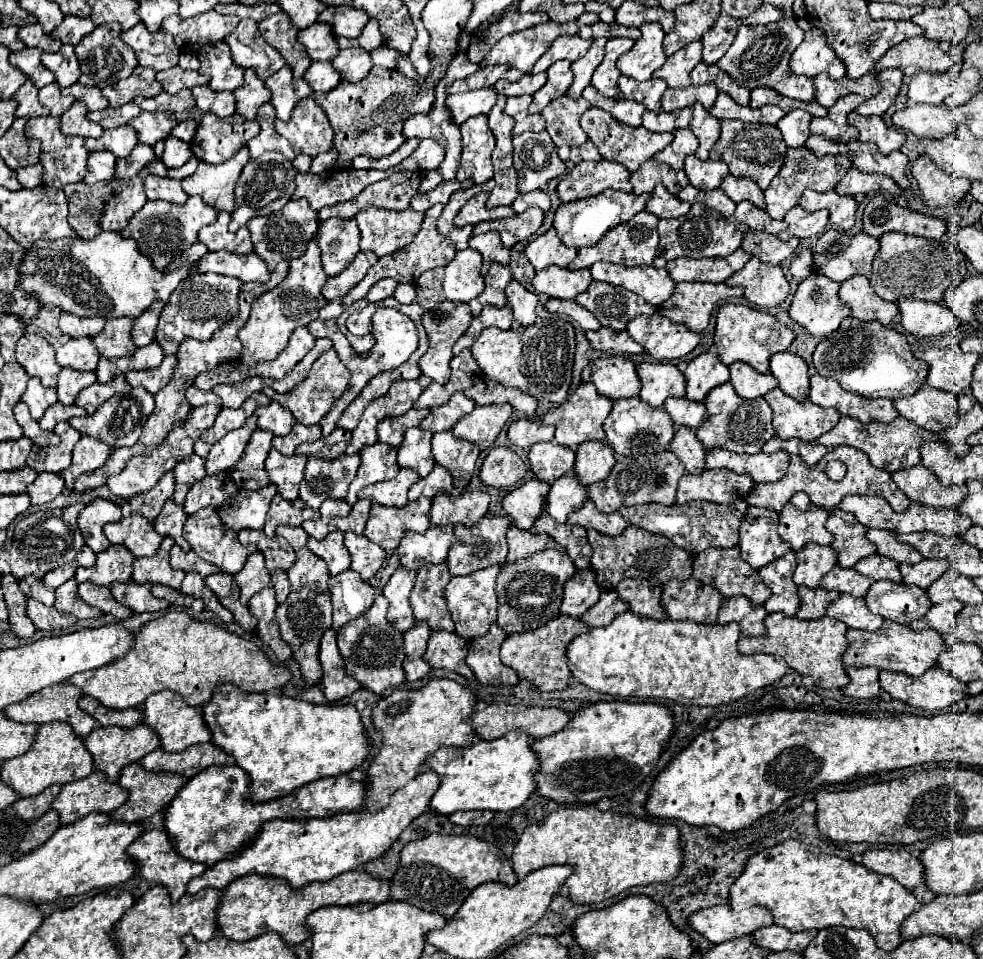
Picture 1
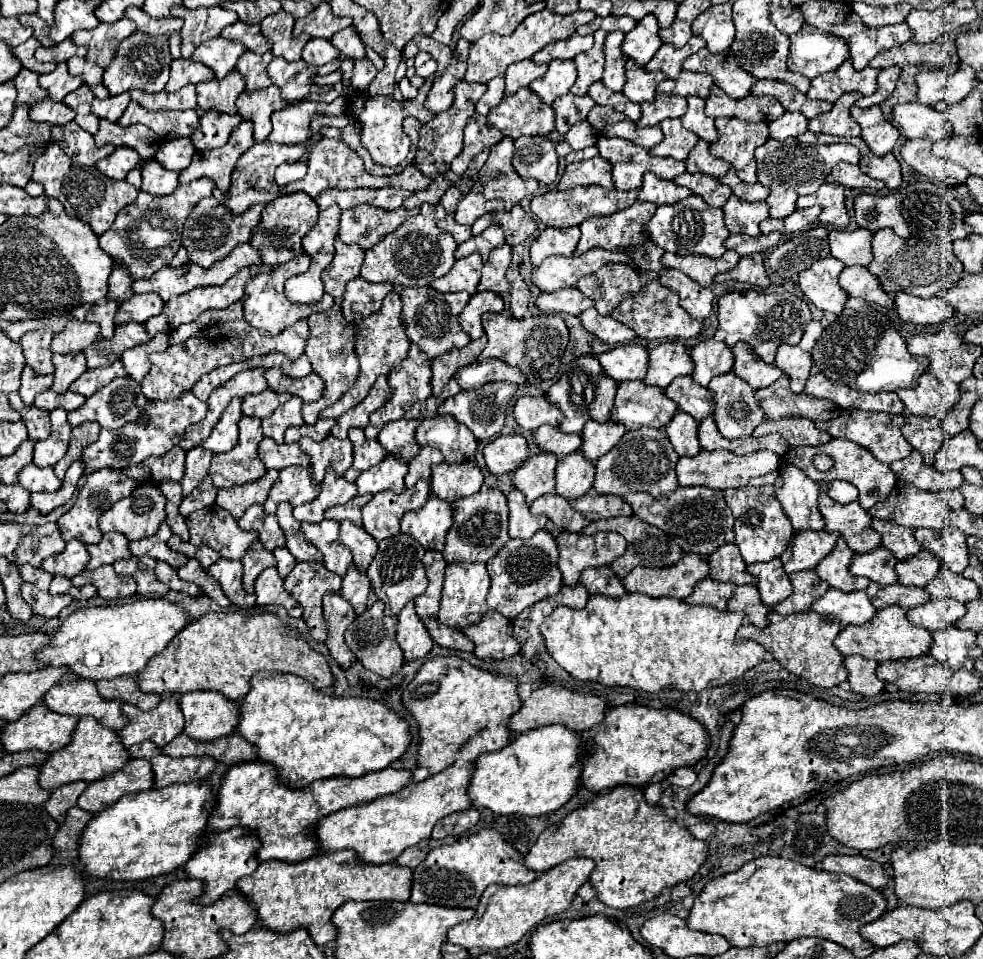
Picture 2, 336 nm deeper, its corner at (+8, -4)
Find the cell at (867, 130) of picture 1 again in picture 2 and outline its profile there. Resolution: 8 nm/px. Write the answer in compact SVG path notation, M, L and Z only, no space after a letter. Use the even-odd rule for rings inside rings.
M852 107L850 109L854 121L862 127L862 139L866 141L866 145L872 149L872 153L876 155L886 155L892 151L892 147L898 141L898 129L894 125L890 125L880 107L868 107L868 109L860 109L860 107Z

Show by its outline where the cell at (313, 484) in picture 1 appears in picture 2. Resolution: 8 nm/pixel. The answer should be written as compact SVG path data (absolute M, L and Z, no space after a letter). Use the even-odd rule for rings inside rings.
M328 435L320 443L312 441L310 437L304 437L298 443L300 443L300 449L306 449L306 453L312 457L312 469L314 469L316 481L324 479L328 467L332 467L332 469L336 469L336 473L344 475L344 471L352 465L350 439L336 439L334 435Z

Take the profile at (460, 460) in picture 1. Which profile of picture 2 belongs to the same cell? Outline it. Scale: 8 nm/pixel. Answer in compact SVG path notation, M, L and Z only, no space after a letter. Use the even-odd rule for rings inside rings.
M452 415L424 419L416 429L416 441L420 447L436 447L448 463L468 461L476 447L472 433L464 429L464 425L460 425Z

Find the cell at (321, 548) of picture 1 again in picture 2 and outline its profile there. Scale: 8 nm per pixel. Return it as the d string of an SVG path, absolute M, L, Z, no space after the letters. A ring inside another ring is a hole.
M324 519L320 523L304 523L302 531L304 531L306 539L322 551L324 567L330 569L332 573L344 575L348 565L352 563L352 553L338 539L340 523L328 521L328 519Z

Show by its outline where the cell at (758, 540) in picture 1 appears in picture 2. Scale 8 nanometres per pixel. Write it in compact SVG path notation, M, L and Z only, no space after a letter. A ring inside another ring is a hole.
M746 485L738 489L726 489L724 499L736 517L736 523L734 523L736 541L734 543L738 545L748 565L758 563L758 561L770 561L784 553L784 549L790 545L794 529L788 517L784 515L780 501L776 499L774 485L762 485L762 487Z

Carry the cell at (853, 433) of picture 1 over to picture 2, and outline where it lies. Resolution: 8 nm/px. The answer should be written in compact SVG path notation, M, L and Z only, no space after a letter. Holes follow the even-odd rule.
M844 409L836 419L830 421L818 421L816 427L828 431L832 437L844 437L848 441L854 441L874 453L876 459L882 463L892 463L898 457L908 457L912 447L908 441L904 441L900 429L904 425L902 415L890 415L890 413L874 413L874 411L862 411L862 409Z

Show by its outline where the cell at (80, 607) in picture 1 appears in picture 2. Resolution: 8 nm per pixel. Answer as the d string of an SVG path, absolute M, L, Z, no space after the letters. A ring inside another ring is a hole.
M56 575L56 577L52 579L48 591L50 591L52 595L60 595L60 593L70 593L70 589L72 589L70 579L68 579L68 577L62 577L62 575Z

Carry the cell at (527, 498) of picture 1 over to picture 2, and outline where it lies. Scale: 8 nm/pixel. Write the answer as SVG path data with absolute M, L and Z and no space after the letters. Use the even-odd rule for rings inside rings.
M538 453L528 457L514 471L514 487L520 489L526 497L526 503L532 505L540 495L554 491L554 467L558 457L552 453Z

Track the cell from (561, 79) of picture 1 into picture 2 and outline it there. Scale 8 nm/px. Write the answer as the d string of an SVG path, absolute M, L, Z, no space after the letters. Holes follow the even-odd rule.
M556 59L548 65L546 75L532 81L532 89L542 97L544 103L552 105L556 97L570 91L576 81L576 67L572 59Z

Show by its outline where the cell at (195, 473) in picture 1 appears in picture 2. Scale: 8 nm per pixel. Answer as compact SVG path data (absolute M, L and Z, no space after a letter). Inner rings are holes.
M198 445L186 453L186 473L184 473L184 479L180 481L184 497L208 475L210 459L212 459L212 451L202 449L202 445Z

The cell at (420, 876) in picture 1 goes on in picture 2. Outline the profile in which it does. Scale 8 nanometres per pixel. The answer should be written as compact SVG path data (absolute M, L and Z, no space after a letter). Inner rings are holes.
M482 829L474 835L460 837L454 845L434 849L426 861L414 869L410 901L474 909L488 885L526 885L534 879L536 873L524 865L524 855L518 849L506 843L496 829Z

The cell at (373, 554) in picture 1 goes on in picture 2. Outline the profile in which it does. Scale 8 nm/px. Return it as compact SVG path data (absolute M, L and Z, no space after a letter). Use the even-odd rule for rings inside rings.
M342 521L340 527L340 541L350 547L352 555L354 555L354 565L356 569L360 569L362 573L366 573L368 565L372 563L376 551L378 551L378 543L376 539L366 533L364 527L356 527L350 521Z

